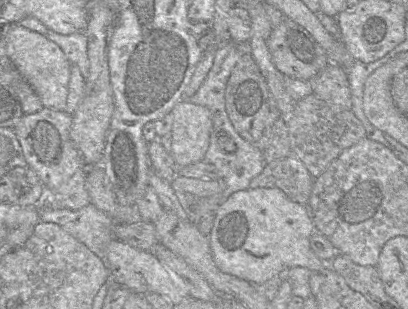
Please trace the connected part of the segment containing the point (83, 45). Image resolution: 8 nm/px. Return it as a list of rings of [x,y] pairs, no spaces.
[[[51,30],[44,35],[62,49],[70,63],[79,67],[86,81],[89,75],[88,39],[86,33],[75,32],[65,35]]]

